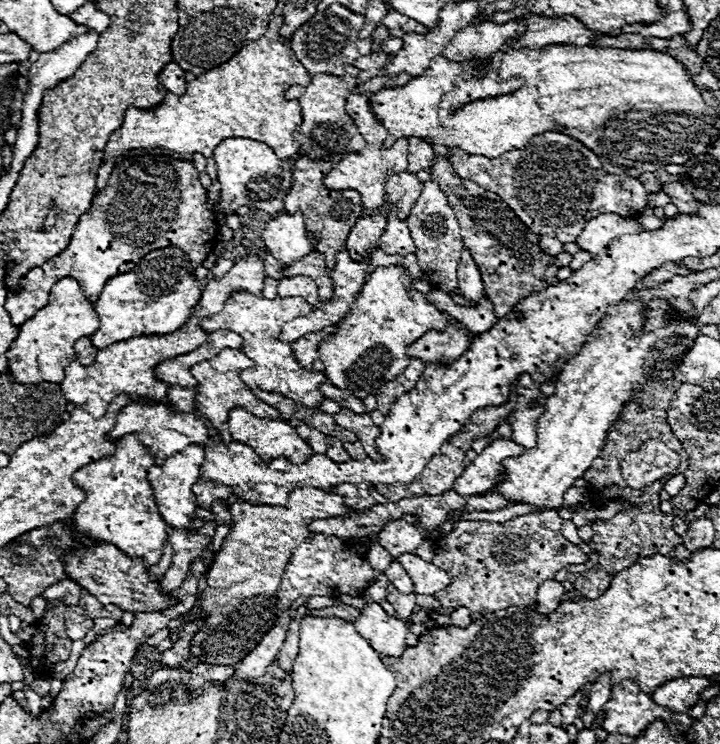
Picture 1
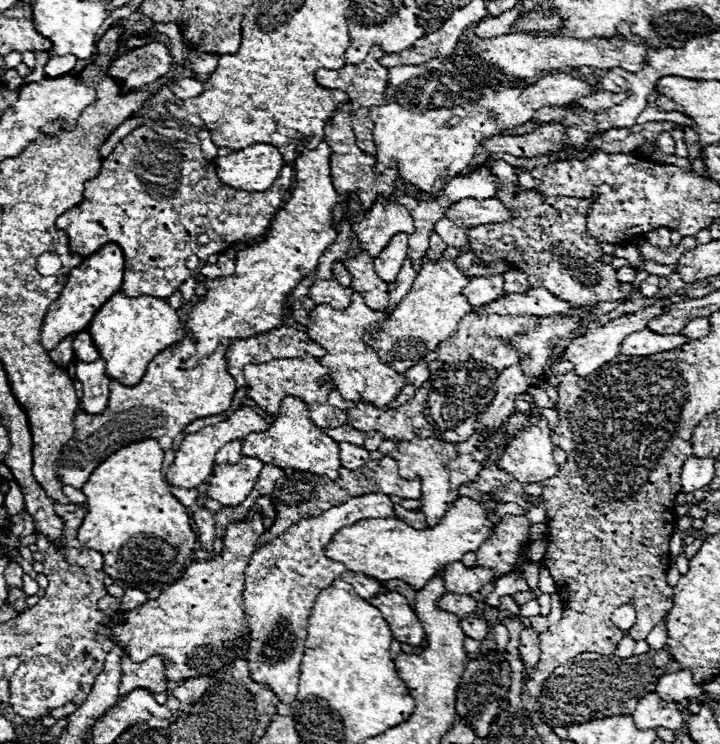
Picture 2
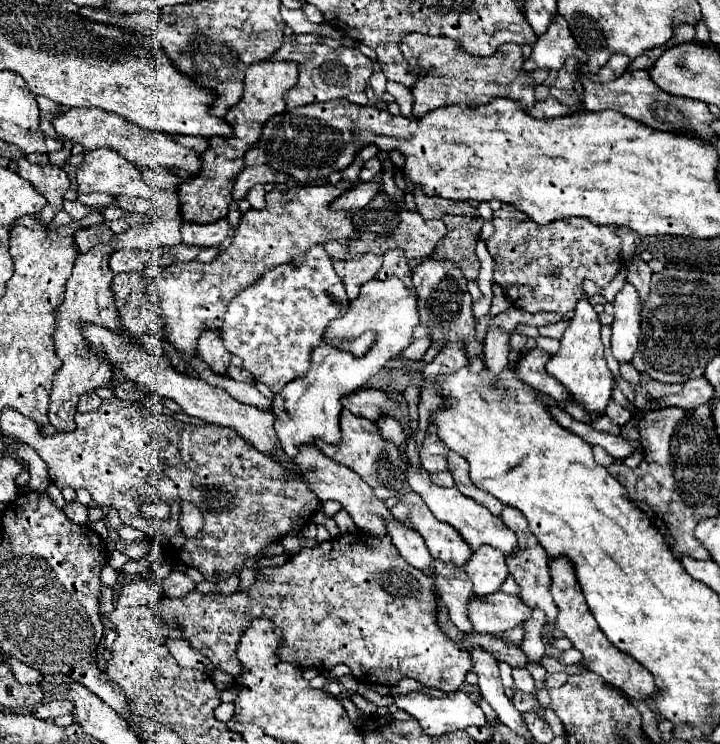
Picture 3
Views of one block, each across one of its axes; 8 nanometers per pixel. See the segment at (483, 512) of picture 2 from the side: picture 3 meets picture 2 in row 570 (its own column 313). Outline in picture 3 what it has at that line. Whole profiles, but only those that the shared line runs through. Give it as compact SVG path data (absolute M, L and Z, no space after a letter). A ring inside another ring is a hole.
M392 276L388 280L370 280L362 286L360 296L350 302L346 316L334 320L324 332L324 342L314 348L308 376L286 384L282 392L274 396L274 426L280 444L288 456L296 456L300 444L314 442L316 438L338 440L342 436L338 426L342 394L352 394L360 390L370 380L370 376L382 370L390 360L398 358L400 352L412 342L412 332L418 326L418 318L418 294L412 288L404 286L400 278ZM366 330L378 332L378 338L366 356L356 358L338 348L342 340L358 338Z

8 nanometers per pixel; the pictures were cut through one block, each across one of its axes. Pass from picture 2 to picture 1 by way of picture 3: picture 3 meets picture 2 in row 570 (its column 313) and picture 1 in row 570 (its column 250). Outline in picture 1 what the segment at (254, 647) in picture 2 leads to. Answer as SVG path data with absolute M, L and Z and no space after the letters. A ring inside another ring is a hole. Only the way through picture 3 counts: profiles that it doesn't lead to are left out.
M314 532L292 552L292 558L288 560L280 586L276 590L276 598L280 610L286 610L294 600L302 596L304 598L308 596L336 598L336 594L360 596L374 582L376 582L376 572L370 566L370 562L366 562L366 556L358 554L354 548L350 548L346 542L342 542L336 536Z

